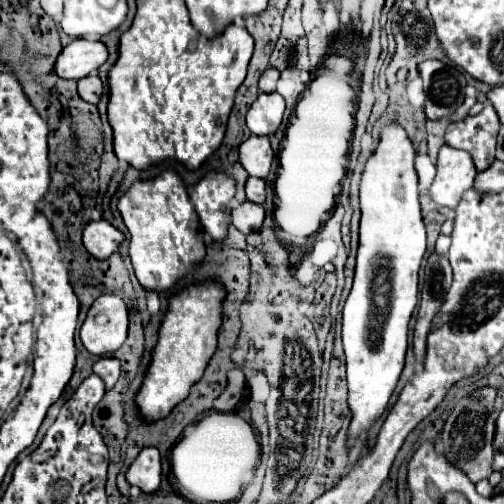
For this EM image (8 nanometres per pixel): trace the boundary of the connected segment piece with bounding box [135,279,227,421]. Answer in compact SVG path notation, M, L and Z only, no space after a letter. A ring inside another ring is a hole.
M213 279L189 285L169 297L169 307L161 319L159 339L151 353L149 369L135 397L141 421L159 421L159 417L167 417L179 401L187 399L191 385L203 377L205 367L217 349L217 331L223 323L225 297L227 289Z

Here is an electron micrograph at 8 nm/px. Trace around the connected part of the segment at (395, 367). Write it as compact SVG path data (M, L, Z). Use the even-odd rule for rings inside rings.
M389 123L379 133L379 145L367 159L359 193L361 193L361 229L359 251L353 289L343 307L343 347L347 357L347 383L349 383L349 409L353 413L349 425L349 449L355 447L361 433L369 431L377 417L385 411L389 397L403 371L407 351L407 331L413 309L417 305L419 289L419 265L425 255L425 225L421 221L417 173L413 167L415 149L405 129L397 123Z

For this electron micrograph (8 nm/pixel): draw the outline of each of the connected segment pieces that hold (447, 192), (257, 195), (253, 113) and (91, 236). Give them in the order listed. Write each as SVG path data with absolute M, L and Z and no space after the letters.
M443 145L429 195L437 205L455 209L461 201L461 195L473 185L475 175L477 169L465 151Z
M249 177L247 185L245 185L245 191L247 191L247 199L249 201L255 201L259 205L265 203L265 181L263 179Z
M261 93L247 111L247 127L253 135L271 135L283 121L285 101L275 93Z
M107 219L89 221L83 227L83 245L97 259L111 257L111 253L121 245L123 239L123 233L117 231Z

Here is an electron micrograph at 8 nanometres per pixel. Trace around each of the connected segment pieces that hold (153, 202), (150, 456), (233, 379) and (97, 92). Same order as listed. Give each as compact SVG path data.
M165 169L161 175L157 175L155 179L137 179L131 183L131 187L121 195L119 199L119 211L121 217L131 233L131 241L129 241L129 257L133 261L135 267L135 275L139 279L139 283L145 289L153 289L157 293L167 291L169 287L173 287L183 275L187 275L195 265L201 263L203 255L205 255L205 245L203 245L203 231L199 225L199 217L195 213L195 207L189 203L189 195L185 189L183 179L177 175L177 171L173 169Z
M155 447L143 449L127 469L127 481L143 493L153 493L161 483L161 457Z
M237 367L231 369L227 373L227 379L229 379L229 383L227 383L225 391L215 399L215 409L221 413L233 411L241 403L243 391L245 391L245 373L241 369L237 369Z
M89 75L89 77L79 79L77 87L79 87L81 99L85 99L87 103L93 103L93 105L99 103L99 97L101 97L101 91L103 91L103 83L101 83L101 79L97 75Z

